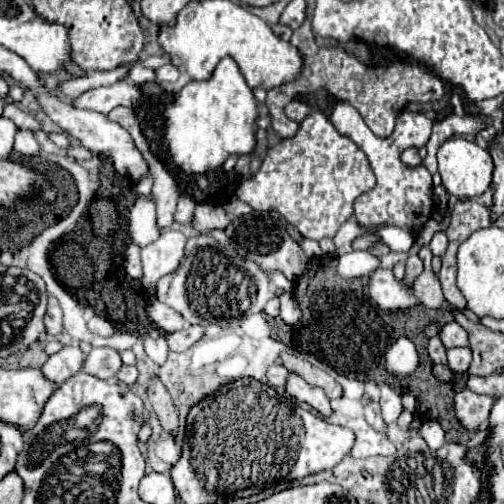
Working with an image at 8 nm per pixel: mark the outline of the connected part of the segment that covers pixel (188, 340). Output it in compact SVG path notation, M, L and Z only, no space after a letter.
M188 325L180 331L174 331L174 333L166 333L166 341L168 341L168 347L170 351L186 351L192 343L196 343L204 333L204 327L200 325Z

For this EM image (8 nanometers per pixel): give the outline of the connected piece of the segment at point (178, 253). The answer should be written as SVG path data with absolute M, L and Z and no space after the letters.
M168 229L154 243L142 247L142 285L154 285L160 277L172 273L184 257L184 245L184 233Z

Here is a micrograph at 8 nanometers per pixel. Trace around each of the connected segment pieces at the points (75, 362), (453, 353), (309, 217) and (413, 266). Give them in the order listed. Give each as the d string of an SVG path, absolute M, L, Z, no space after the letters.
M64 345L58 353L54 353L44 365L42 373L56 383L64 383L72 375L76 375L82 369L84 353L78 345Z
M454 347L448 351L448 367L452 371L468 371L472 363L472 351L468 347Z
M312 113L308 115L296 133L296 137L280 141L278 145L268 149L266 159L262 161L260 171L250 177L248 181L242 181L236 195L240 201L248 203L252 209L258 211L278 211L286 217L290 225L294 225L304 237L320 241L322 237L334 237L340 225L354 213L354 197L370 191L376 183L374 171L366 159L366 155L344 135L340 135L330 119L324 113Z
M410 255L408 257L408 261L406 261L406 285L408 287L412 287L412 281L422 273L422 269L424 269L424 265L422 265L422 259L418 257L418 255Z

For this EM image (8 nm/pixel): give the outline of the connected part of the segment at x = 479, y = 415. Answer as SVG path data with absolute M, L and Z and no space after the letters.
M464 387L454 395L454 405L456 405L456 417L466 429L480 429L490 417L494 397L480 395Z

